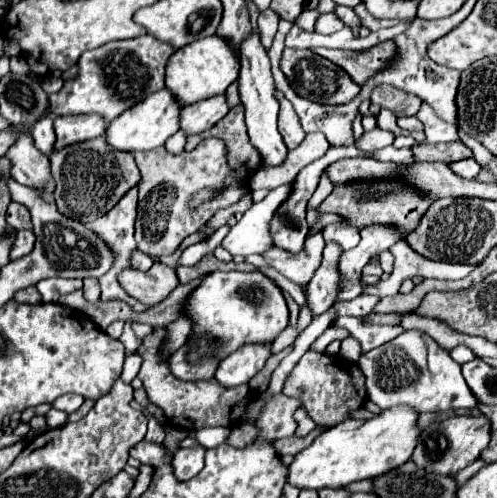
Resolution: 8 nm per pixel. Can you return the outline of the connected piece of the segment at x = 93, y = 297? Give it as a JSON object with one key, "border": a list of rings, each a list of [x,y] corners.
{"border":[[[86,278],[86,280],[82,280],[82,282],[84,282],[84,286],[82,286],[84,298],[90,300],[90,302],[96,302],[96,300],[100,298],[100,286],[98,286],[98,280]]]}

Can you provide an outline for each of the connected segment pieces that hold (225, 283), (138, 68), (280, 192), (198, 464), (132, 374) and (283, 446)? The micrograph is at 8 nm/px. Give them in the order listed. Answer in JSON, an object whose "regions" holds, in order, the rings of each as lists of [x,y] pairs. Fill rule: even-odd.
{"regions":[[[[212,272],[204,278],[198,292],[192,292],[186,302],[186,316],[194,320],[192,334],[202,334],[200,348],[190,354],[190,360],[208,356],[212,336],[222,342],[220,358],[232,354],[244,344],[274,342],[274,338],[288,326],[288,306],[282,290],[262,272]]],[[[150,34],[132,40],[108,42],[96,50],[88,50],[78,62],[78,78],[64,82],[62,90],[50,96],[52,112],[58,116],[98,112],[110,122],[126,108],[138,104],[138,100],[144,100],[150,92],[164,88],[164,66],[172,54],[174,48],[170,44],[164,44]]],[[[292,184],[278,186],[270,190],[270,194],[262,200],[252,204],[250,210],[244,212],[242,220],[230,228],[226,238],[222,240],[222,246],[234,256],[250,256],[250,254],[264,254],[274,246],[270,236],[270,220],[274,212],[290,198]]],[[[202,446],[180,448],[172,458],[174,476],[178,480],[194,478],[204,468],[204,452],[206,452],[206,448],[202,448]]],[[[138,352],[126,356],[124,370],[122,370],[122,380],[126,380],[126,384],[130,384],[132,378],[136,378],[136,374],[138,374],[138,370],[140,370],[140,364],[142,364],[142,358],[138,356]]],[[[314,428],[308,436],[304,436],[304,438],[300,438],[300,436],[288,436],[288,438],[282,438],[282,440],[276,440],[274,442],[274,448],[276,448],[276,452],[278,454],[292,454],[292,456],[296,456],[298,452],[302,452],[304,448],[308,448],[312,442],[314,442],[314,438],[322,432],[324,428]]]]}

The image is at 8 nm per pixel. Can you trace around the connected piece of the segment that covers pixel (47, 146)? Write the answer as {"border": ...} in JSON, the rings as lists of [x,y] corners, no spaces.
{"border":[[[48,116],[46,120],[40,120],[34,128],[32,128],[32,138],[34,138],[34,146],[50,156],[50,152],[54,150],[54,142],[56,142],[56,134],[54,134],[54,126],[52,126],[52,118]]]}

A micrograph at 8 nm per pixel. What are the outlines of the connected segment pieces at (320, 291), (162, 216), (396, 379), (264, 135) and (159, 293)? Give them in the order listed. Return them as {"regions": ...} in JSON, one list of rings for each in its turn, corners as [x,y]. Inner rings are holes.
{"regions":[[[[328,242],[324,248],[324,258],[314,274],[314,280],[306,288],[306,306],[312,310],[312,316],[324,314],[334,302],[342,282],[342,274],[338,272],[338,256],[342,250],[338,244]]],[[[206,138],[192,152],[170,154],[162,146],[150,152],[134,152],[134,156],[138,170],[142,174],[138,184],[140,202],[138,202],[138,218],[136,218],[136,242],[138,242],[138,250],[142,250],[148,256],[174,254],[180,242],[186,236],[198,232],[218,208],[232,206],[244,194],[242,180],[238,178],[236,172],[230,172],[226,164],[226,146],[220,138]],[[226,176],[238,178],[238,182],[228,186]],[[202,188],[214,188],[218,190],[218,194],[214,196],[214,200],[198,206],[196,210],[188,208],[188,202],[194,196],[194,192]]],[[[408,330],[394,340],[366,352],[356,362],[366,378],[368,400],[380,408],[392,408],[398,404],[412,406],[416,412],[448,412],[458,408],[476,408],[478,400],[470,394],[470,388],[460,372],[460,364],[450,358],[428,334]]],[[[252,30],[240,44],[240,58],[242,58],[242,68],[240,68],[240,98],[246,108],[246,126],[248,126],[248,136],[250,142],[260,150],[262,160],[266,166],[278,166],[284,162],[288,150],[282,142],[282,136],[276,128],[278,120],[278,100],[274,100],[274,78],[270,72],[270,60],[268,54],[260,42],[260,36],[256,30]]],[[[156,262],[148,272],[126,268],[118,280],[132,298],[140,300],[148,308],[162,302],[178,286],[174,268],[160,262]]]]}

